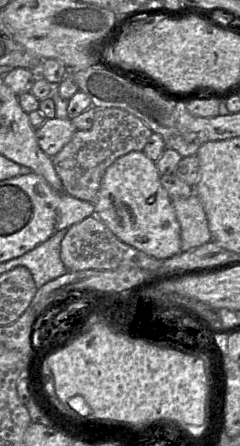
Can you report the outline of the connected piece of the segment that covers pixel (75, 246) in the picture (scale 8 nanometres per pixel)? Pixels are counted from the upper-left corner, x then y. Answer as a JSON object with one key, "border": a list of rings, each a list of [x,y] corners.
{"border":[[[95,215],[72,225],[61,242],[60,259],[67,271],[114,270],[122,267],[154,270],[164,260],[156,259],[120,241]]]}

